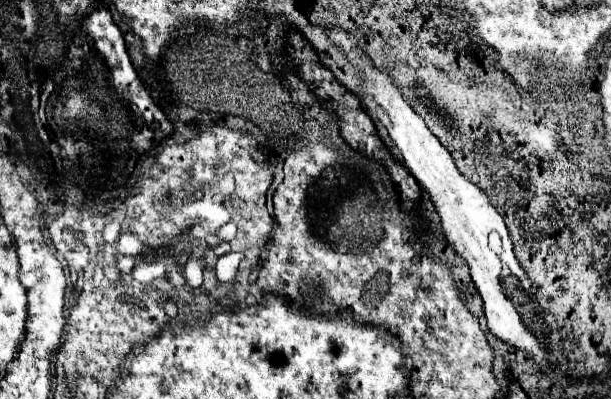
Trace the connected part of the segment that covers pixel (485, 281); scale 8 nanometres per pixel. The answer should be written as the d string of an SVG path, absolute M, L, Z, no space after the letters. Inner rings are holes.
M331 30L329 38L333 44L343 48L347 58L355 66L359 66L365 72L365 78L367 78L365 94L363 94L365 108L385 124L391 140L397 144L397 148L403 154L407 170L415 176L419 186L425 188L425 192L431 196L431 202L437 214L441 216L445 238L469 262L471 278L485 302L483 310L487 316L489 332L495 338L503 340L507 346L513 346L515 350L525 352L541 372L555 374L557 366L561 366L561 362L565 360L565 352L559 340L561 328L557 326L557 320L547 310L543 310L535 300L533 300L533 312L529 314L523 314L519 308L513 306L511 300L515 300L515 294L511 296L507 286L515 284L515 280L519 288L529 286L529 280L513 254L513 244L501 214L493 208L487 194L481 192L473 182L469 182L457 170L451 154L431 134L427 124L411 110L411 106L405 102L401 92L391 84L391 80L383 72L375 70L371 66L371 60L361 54L355 38L343 30ZM547 354L551 356L551 360L547 360Z

